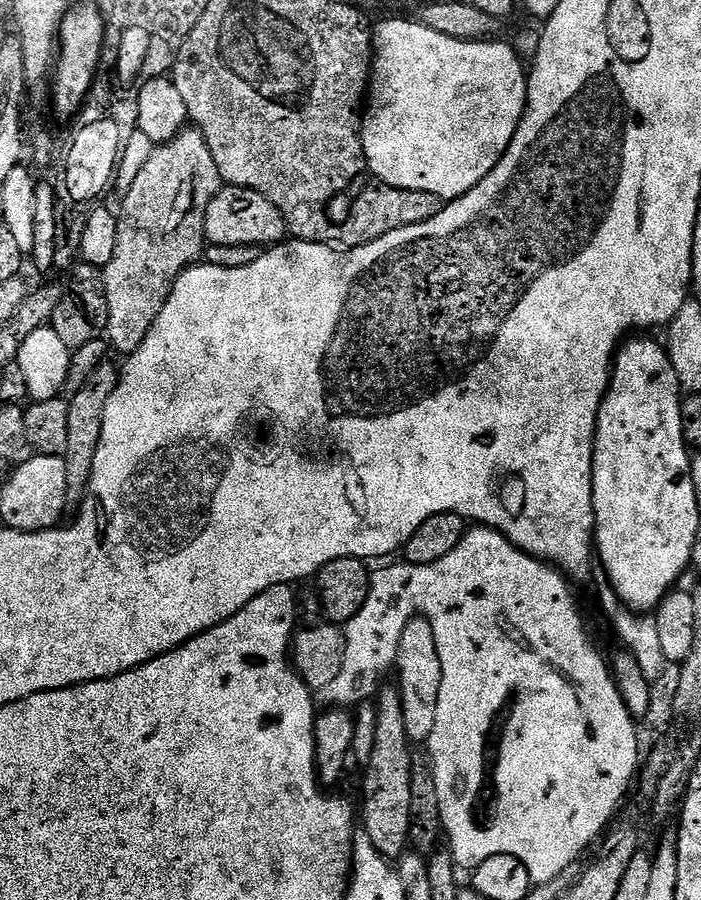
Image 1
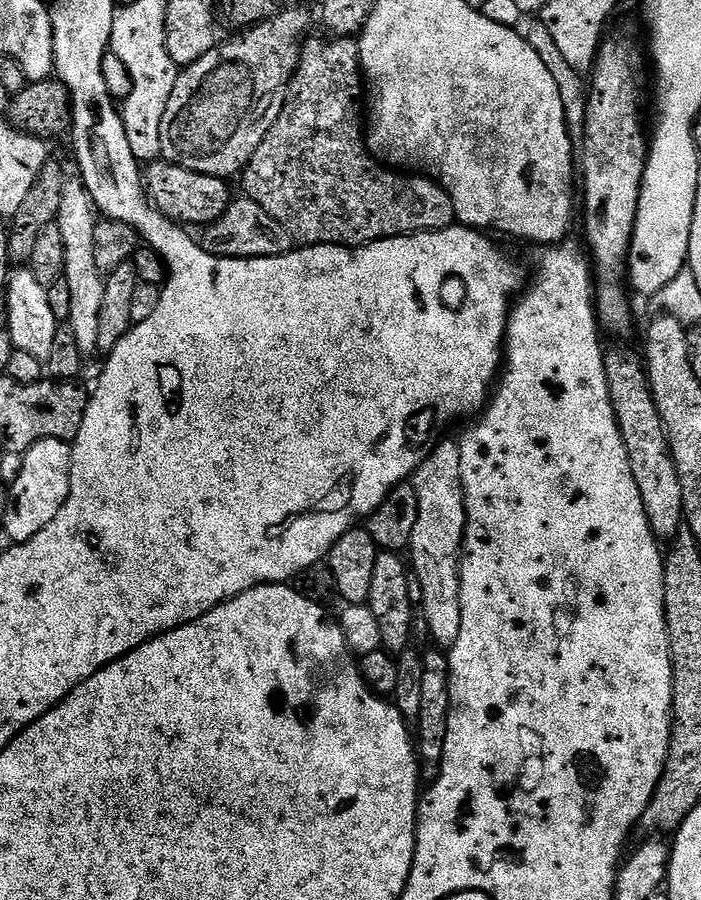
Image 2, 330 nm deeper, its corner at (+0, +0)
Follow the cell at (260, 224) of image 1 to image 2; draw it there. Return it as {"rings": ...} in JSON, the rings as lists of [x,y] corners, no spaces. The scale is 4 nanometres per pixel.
{"rings":[[[152,162],[146,168],[146,187],[152,203],[174,222],[184,226],[207,226],[222,218],[234,199],[234,193],[228,189],[228,184],[229,181],[223,176],[198,174],[167,162]]]}

